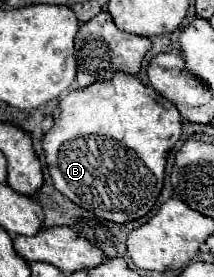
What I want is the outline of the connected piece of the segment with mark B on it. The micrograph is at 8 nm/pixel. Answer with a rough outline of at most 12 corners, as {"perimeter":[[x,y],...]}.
{"perimeter":[[134,75],[64,95],[52,183],[100,219],[152,211],[182,119]]}

